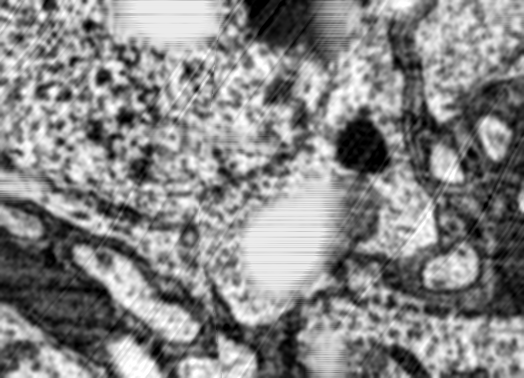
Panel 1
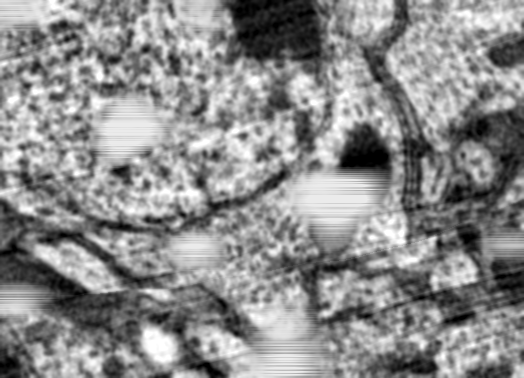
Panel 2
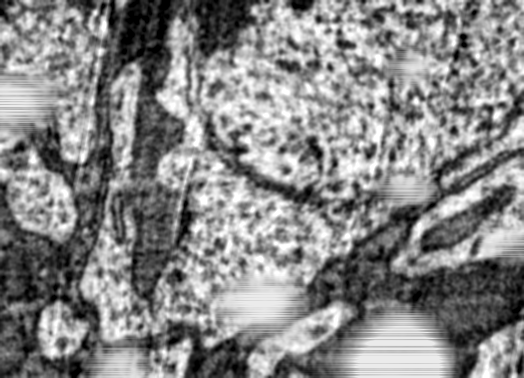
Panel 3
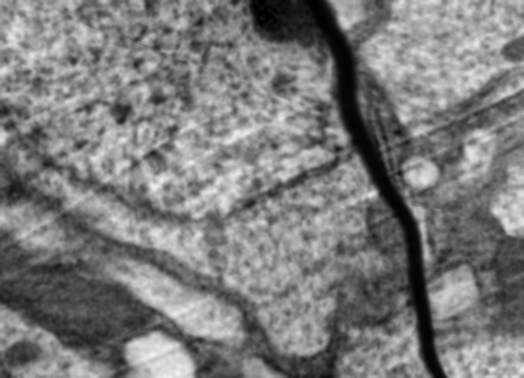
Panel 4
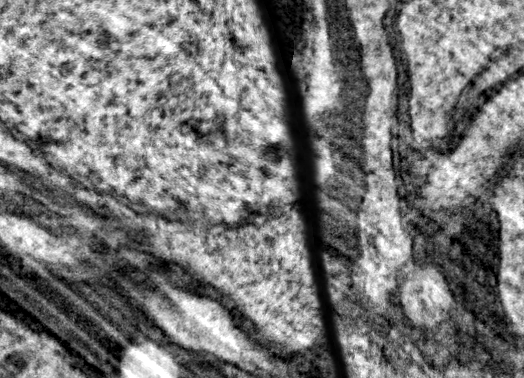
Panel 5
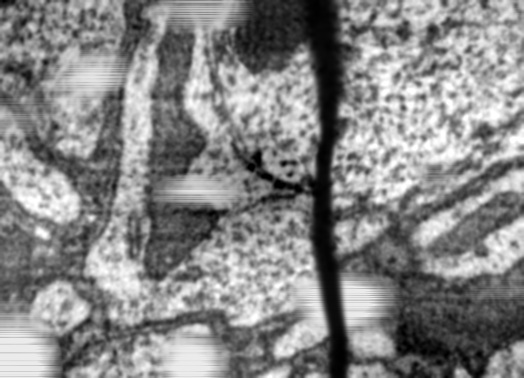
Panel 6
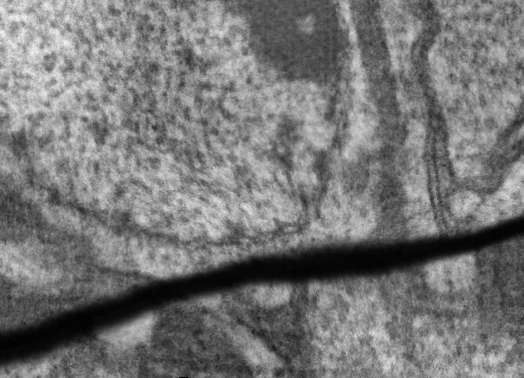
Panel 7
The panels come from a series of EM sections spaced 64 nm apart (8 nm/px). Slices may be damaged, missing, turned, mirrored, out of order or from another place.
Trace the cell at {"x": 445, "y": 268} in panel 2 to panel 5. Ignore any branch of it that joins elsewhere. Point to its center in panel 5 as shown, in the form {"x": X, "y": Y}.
{"x": 425, "y": 296}

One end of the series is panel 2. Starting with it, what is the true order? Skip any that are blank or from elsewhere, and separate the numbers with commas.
2, 1, 4, 7, 5, 6, 3

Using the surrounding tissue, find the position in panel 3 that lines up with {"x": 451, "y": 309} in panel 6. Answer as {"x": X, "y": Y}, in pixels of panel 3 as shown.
{"x": 447, "y": 293}

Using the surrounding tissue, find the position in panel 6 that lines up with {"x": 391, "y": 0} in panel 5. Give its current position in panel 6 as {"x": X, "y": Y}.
{"x": 133, "y": 2}

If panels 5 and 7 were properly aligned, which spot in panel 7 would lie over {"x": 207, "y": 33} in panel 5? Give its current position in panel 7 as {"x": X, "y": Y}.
{"x": 159, "y": 51}

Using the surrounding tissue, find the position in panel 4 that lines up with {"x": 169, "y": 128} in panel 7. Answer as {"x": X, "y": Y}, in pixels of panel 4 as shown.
{"x": 199, "y": 95}

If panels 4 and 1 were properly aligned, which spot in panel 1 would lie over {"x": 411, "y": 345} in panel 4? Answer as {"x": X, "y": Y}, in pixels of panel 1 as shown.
{"x": 379, "y": 321}

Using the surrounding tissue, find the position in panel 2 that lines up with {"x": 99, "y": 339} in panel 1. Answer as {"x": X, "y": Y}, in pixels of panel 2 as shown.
{"x": 116, "y": 321}

